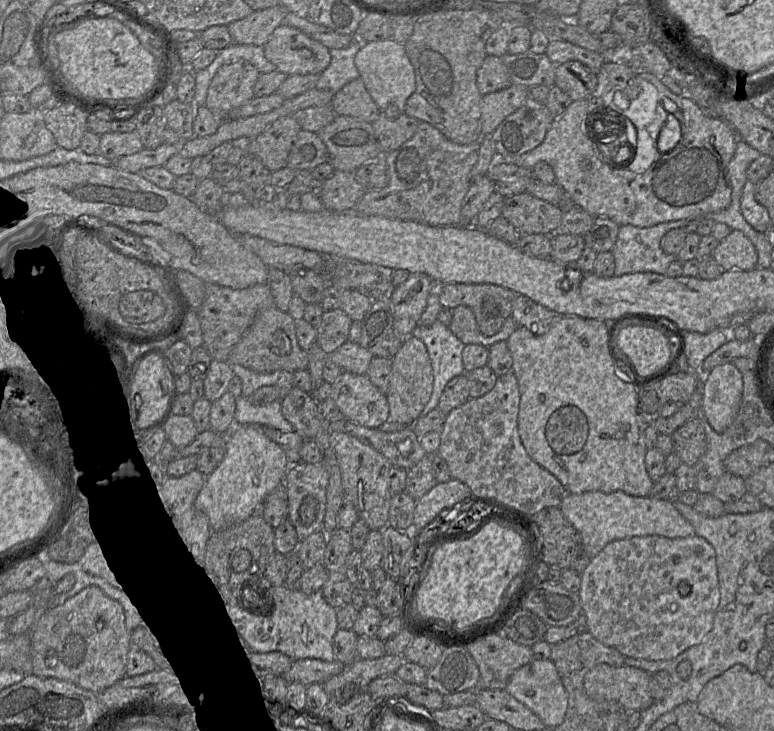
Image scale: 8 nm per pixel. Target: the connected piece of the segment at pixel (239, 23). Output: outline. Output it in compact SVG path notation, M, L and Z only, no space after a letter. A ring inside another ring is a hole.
M275 5L251 14L227 25L233 43L264 46L273 31L282 24L285 9Z

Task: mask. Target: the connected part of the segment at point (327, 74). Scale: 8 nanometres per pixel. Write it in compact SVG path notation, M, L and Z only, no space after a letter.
M356 37L346 48L329 49L330 63L319 74L315 88L328 90L332 93L340 90L344 85L360 77L354 64L354 58L363 43Z

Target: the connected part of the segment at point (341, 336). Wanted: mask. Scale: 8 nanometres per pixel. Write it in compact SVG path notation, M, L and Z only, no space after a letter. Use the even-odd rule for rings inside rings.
M341 309L322 312L315 326L315 341L326 355L348 341L351 323L352 320Z

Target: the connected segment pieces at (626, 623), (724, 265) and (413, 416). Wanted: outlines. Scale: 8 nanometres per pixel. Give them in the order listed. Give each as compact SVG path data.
M697 535L685 538L638 536L611 541L591 559L580 577L578 597L588 633L627 658L672 660L698 645L711 631L720 602L715 550Z
M739 230L731 231L719 241L711 256L723 271L749 271L757 267L756 248Z
M410 335L392 359L390 383L386 392L389 407L389 422L405 427L412 427L428 403L433 390L433 370L425 344L417 337Z

